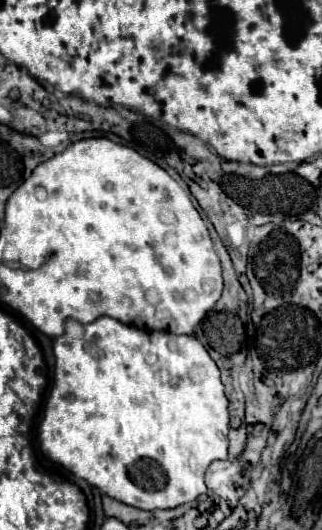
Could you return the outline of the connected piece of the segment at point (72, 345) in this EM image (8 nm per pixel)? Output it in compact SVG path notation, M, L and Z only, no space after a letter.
M98 318L92 324L80 324L76 320L66 320L66 332L54 340L54 356L56 356L56 372L54 372L54 388L46 402L44 420L38 428L38 442L46 458L64 466L74 476L86 480L88 484L102 490L106 496L140 508L140 510L170 510L180 504L192 502L206 492L204 472L214 460L228 458L228 398L224 396L224 384L220 380L220 370L206 352L206 348L194 336L176 336L170 332L154 332L154 330L138 330L134 326L126 326L114 318Z

